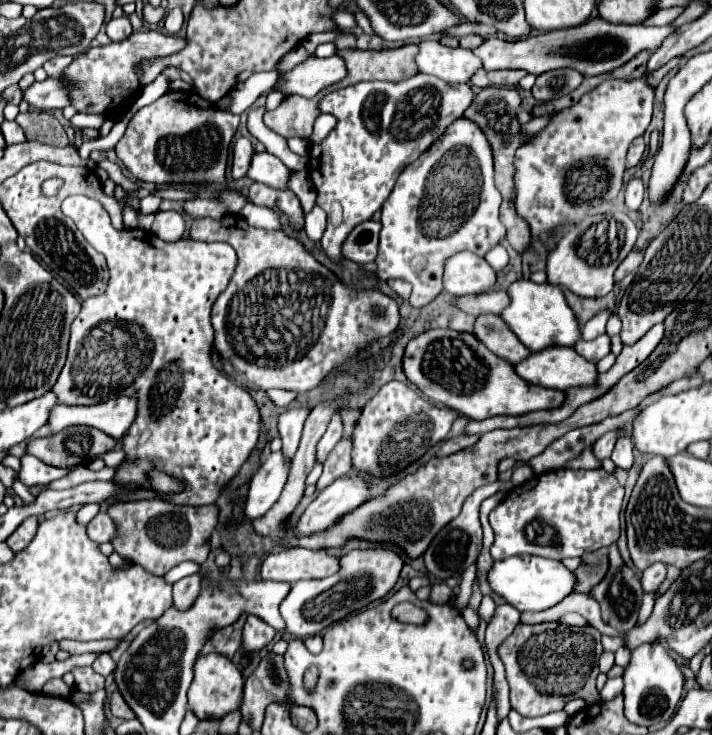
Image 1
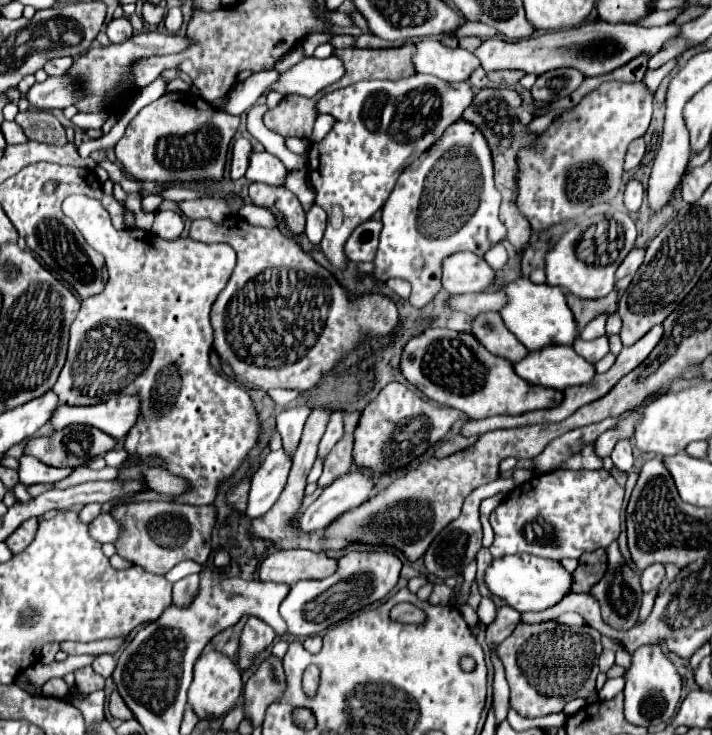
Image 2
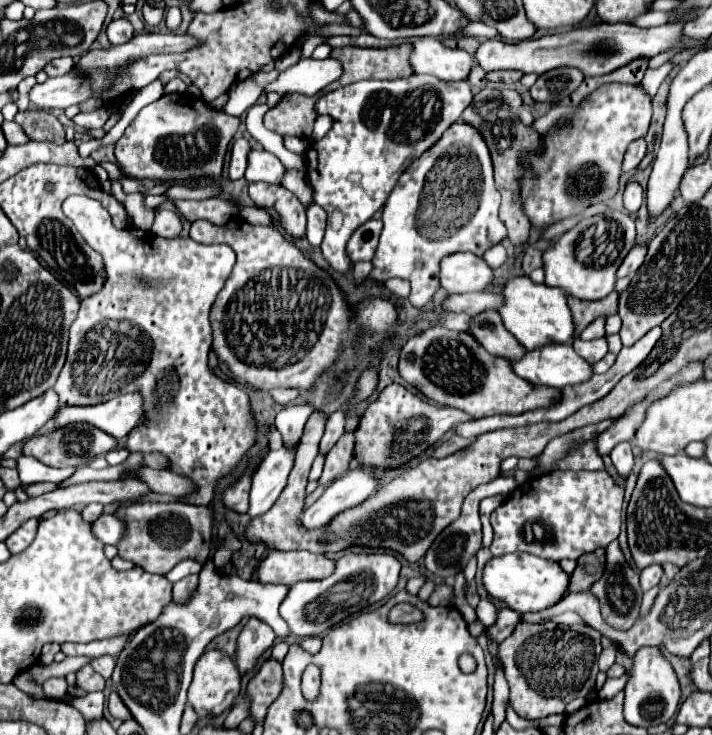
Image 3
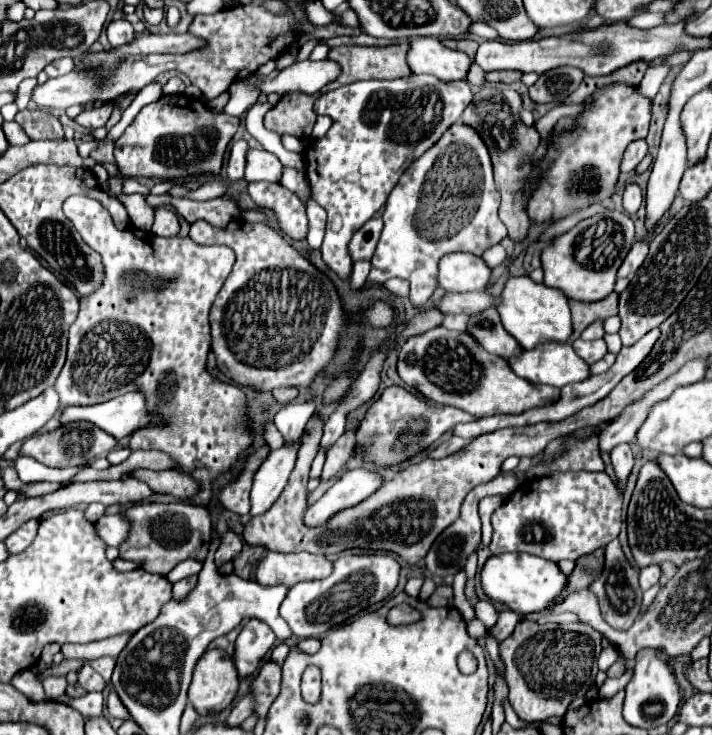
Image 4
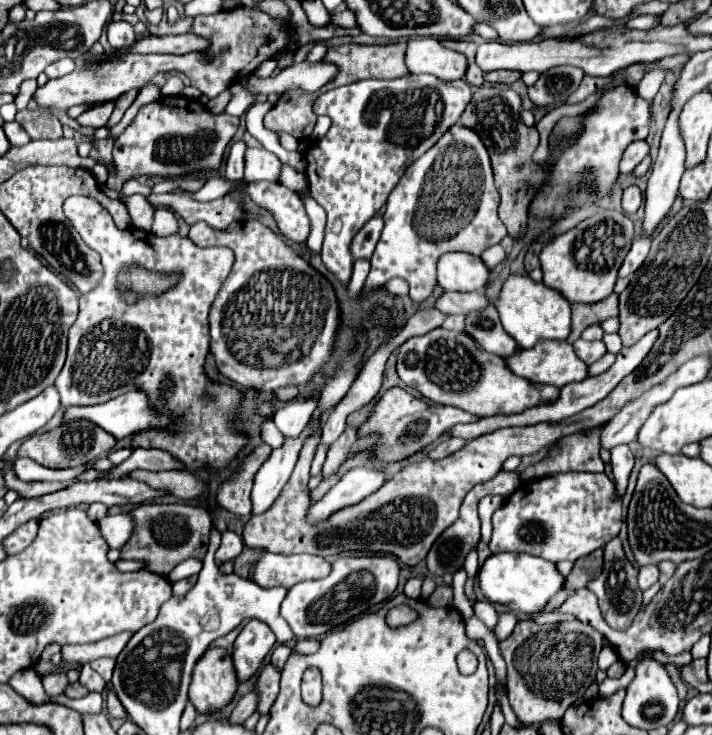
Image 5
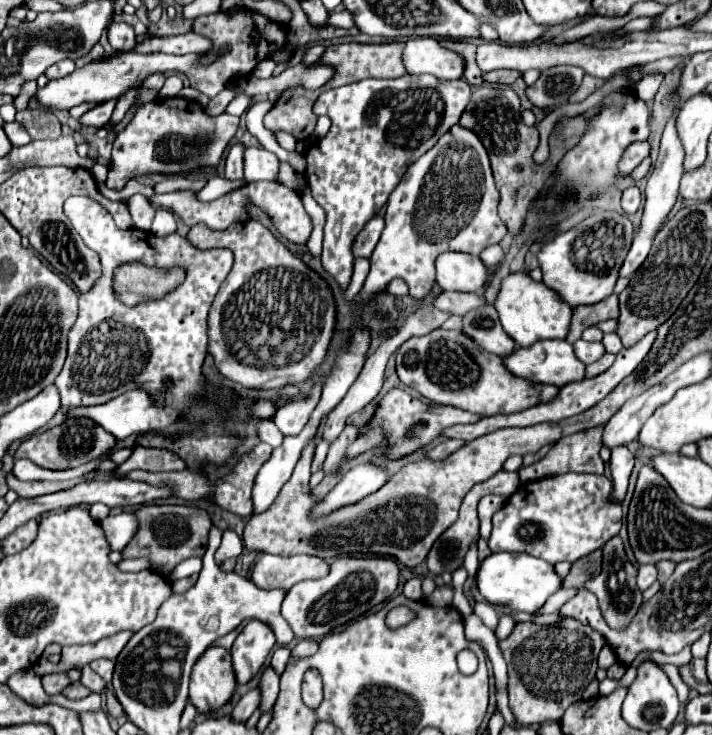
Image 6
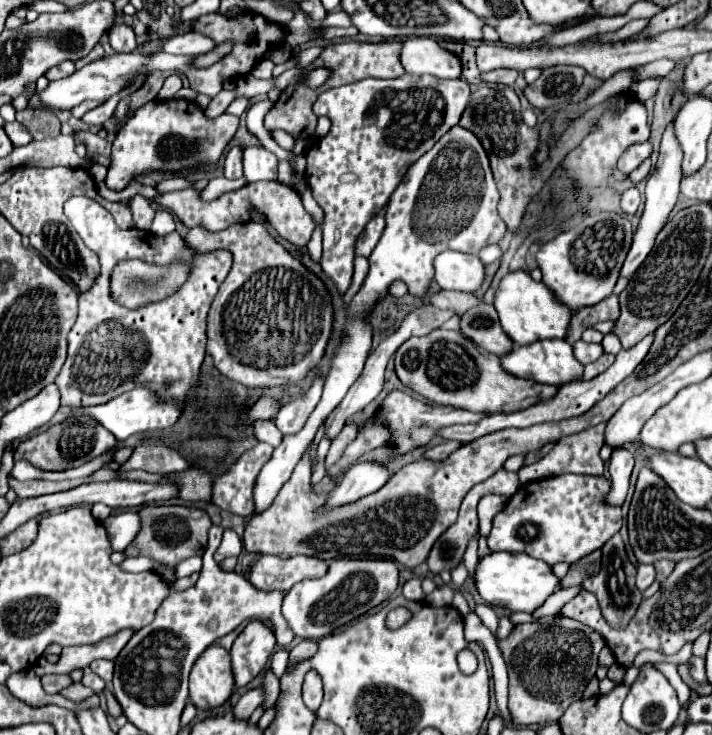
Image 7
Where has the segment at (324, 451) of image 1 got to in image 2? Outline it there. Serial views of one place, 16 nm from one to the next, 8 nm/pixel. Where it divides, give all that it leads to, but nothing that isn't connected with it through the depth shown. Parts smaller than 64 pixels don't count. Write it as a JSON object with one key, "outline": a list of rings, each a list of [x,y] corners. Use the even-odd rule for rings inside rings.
{"outline":[[[344,408],[336,410],[336,412],[330,416],[330,420],[328,420],[326,432],[324,432],[324,436],[322,436],[320,444],[318,444],[318,456],[322,456],[322,458],[328,456],[328,452],[334,448],[334,444],[336,444],[336,442],[342,438],[342,434],[344,434],[342,410],[344,410]]]}

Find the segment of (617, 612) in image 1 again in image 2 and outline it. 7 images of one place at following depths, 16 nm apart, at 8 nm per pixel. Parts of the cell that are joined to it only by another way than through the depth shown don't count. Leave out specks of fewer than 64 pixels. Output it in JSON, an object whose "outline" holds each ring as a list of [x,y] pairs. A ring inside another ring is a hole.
{"outline":[[[612,542],[608,546],[608,570],[602,576],[602,580],[598,580],[598,584],[592,586],[590,592],[600,602],[602,616],[612,628],[628,630],[634,626],[634,622],[638,620],[638,610],[640,610],[640,602],[642,602],[642,588],[640,588],[638,574],[626,564],[626,560],[618,548],[618,542]]]}

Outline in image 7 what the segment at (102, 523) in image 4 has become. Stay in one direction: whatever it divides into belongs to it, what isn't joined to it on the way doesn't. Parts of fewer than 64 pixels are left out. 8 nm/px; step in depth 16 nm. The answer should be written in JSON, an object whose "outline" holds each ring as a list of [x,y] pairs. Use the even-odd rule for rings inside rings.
{"outline":[[[124,510],[120,514],[112,514],[104,520],[108,536],[112,540],[114,550],[124,550],[140,532],[140,516],[136,510]]]}

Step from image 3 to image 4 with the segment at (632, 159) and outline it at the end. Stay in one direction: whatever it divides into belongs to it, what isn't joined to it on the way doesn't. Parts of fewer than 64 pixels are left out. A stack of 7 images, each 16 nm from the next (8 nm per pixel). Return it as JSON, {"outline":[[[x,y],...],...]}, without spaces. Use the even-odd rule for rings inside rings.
{"outline":[[[636,140],[632,142],[626,152],[624,152],[624,158],[622,158],[622,164],[620,164],[620,170],[622,172],[632,172],[640,162],[642,158],[648,154],[648,144],[644,140]]]}

